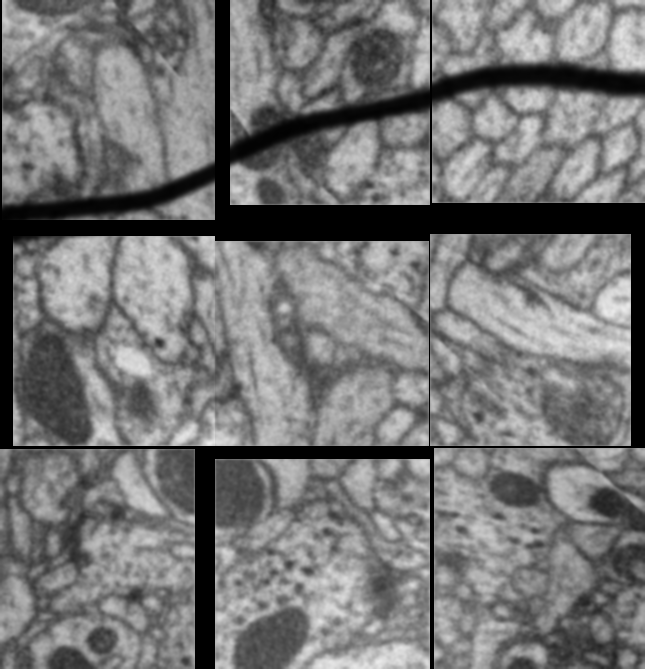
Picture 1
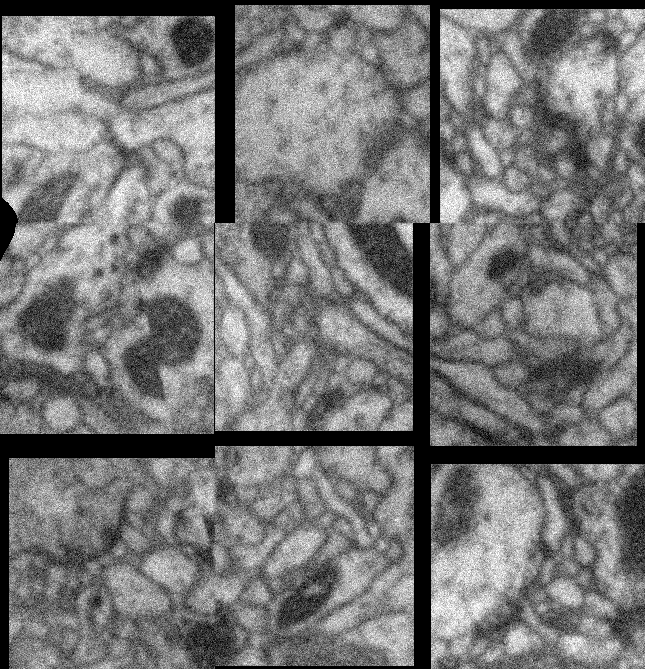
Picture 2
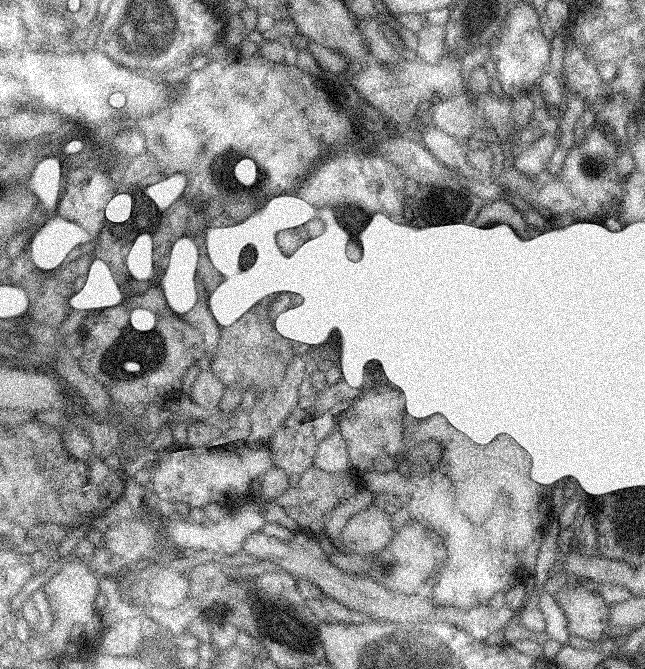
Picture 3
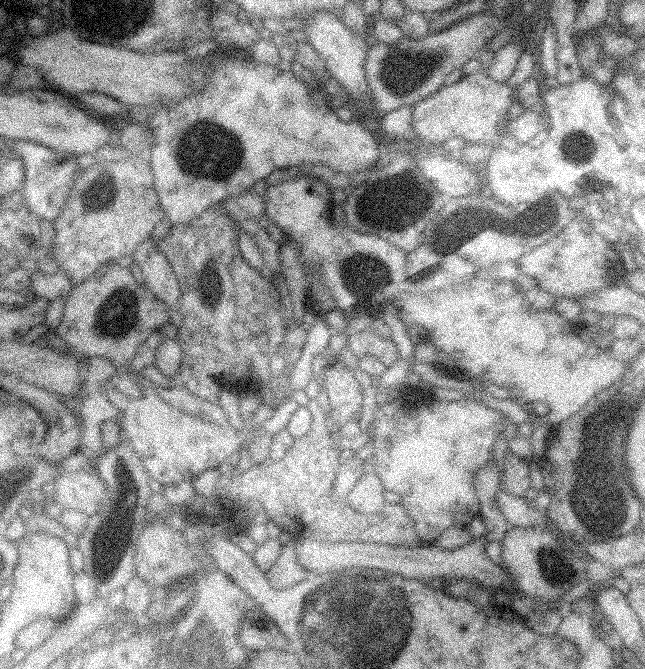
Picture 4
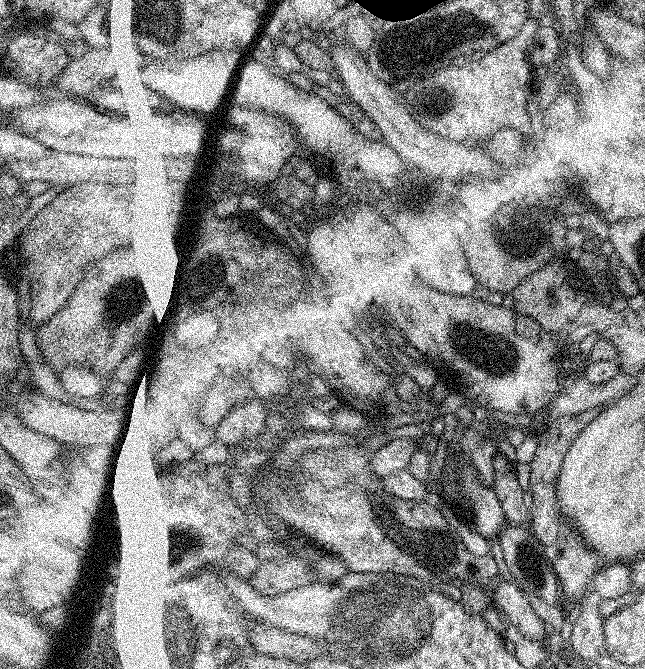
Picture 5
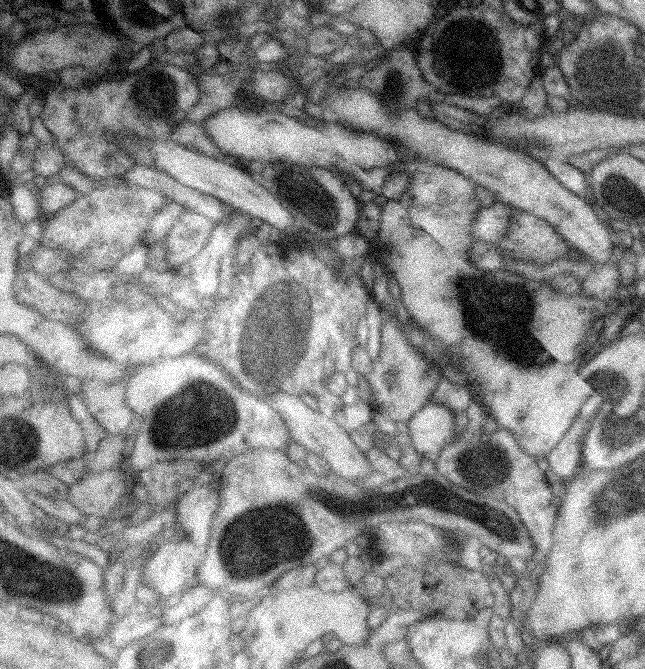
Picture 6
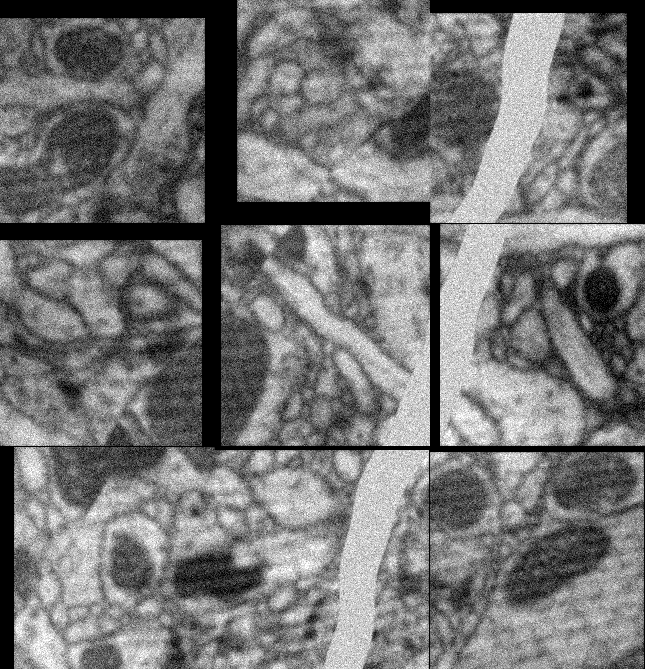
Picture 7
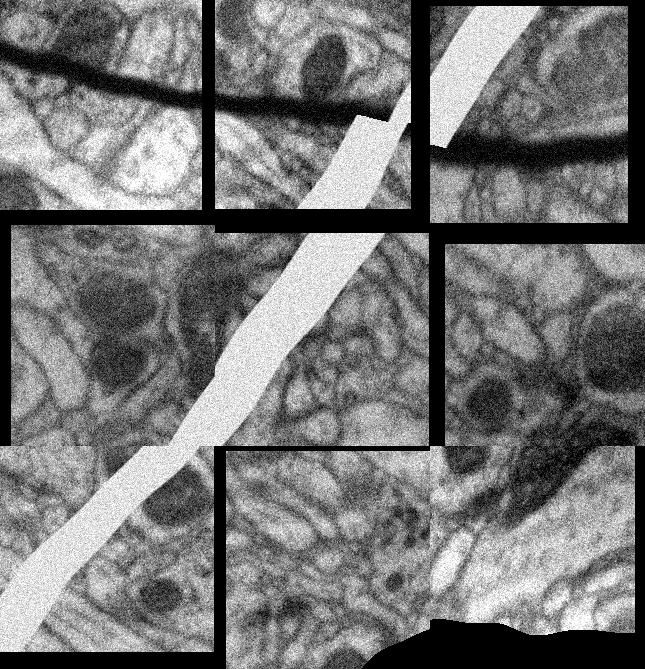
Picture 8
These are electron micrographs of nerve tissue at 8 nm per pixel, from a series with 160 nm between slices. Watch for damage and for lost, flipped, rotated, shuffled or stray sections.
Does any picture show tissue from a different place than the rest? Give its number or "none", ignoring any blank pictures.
1

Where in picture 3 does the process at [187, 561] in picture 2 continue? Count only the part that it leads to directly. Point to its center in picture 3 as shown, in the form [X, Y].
[224, 536]

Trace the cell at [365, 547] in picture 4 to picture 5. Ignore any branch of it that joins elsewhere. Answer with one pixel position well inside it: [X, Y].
[522, 614]

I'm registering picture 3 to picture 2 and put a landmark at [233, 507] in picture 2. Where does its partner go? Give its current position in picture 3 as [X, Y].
[275, 495]

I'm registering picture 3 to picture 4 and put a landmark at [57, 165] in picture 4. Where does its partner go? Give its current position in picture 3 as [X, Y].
[81, 195]

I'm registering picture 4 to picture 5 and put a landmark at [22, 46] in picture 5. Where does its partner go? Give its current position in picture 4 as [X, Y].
[4, 34]

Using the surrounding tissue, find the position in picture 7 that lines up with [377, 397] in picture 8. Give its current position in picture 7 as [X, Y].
[323, 471]

